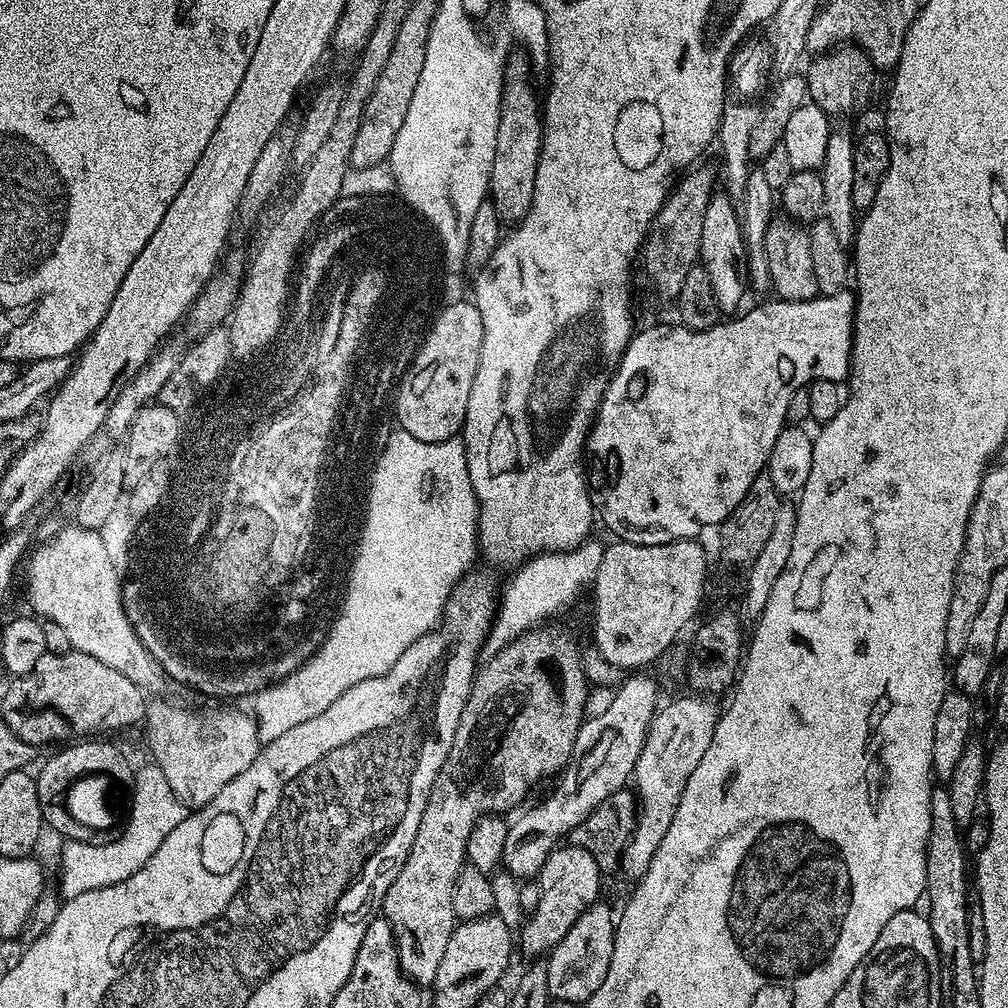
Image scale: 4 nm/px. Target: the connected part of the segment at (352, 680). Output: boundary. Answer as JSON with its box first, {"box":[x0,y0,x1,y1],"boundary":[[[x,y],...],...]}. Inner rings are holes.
{"box":[254,430,480,744],"boundary":[[[392,430],[375,466],[400,466],[400,472],[396,472],[396,478],[372,478],[369,482],[372,516],[368,516],[368,536],[364,536],[364,552],[360,552],[356,576],[352,576],[352,592],[348,596],[348,608],[344,608],[344,620],[333,619],[318,647],[307,657],[309,660],[305,659],[295,672],[255,694],[254,719],[264,744],[282,738],[286,730],[294,730],[294,726],[322,714],[350,686],[366,678],[384,676],[392,661],[440,623],[448,595],[457,582],[473,571],[475,564],[472,563],[478,560],[480,507],[470,486],[463,439],[422,442],[414,434]]]}

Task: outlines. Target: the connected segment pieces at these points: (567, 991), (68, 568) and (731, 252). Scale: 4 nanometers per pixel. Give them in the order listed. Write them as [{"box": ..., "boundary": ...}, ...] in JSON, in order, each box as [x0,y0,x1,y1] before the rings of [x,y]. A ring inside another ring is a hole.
[{"box":[546,902,616,1006],"boundary":[[[605,902],[591,904],[587,910],[570,926],[566,938],[552,947],[547,953],[546,982],[548,994],[552,1000],[570,1002],[574,1006],[582,1006],[602,986],[602,978],[606,978],[606,970],[610,970],[610,958],[614,954],[614,938],[616,937],[616,920],[614,908]]]},{"box":[28,527,140,678],"boundary":[[[61,527],[55,536],[44,542],[48,544],[31,553],[32,573],[28,576],[31,611],[45,621],[62,626],[75,651],[90,654],[98,658],[98,662],[106,662],[106,666],[118,670],[118,674],[131,678],[132,672],[126,670],[126,648],[134,648],[140,639],[124,609],[118,564],[99,531],[71,527]]]},{"box":[699,190,746,313],"boundary":[[[716,190],[709,200],[702,219],[702,238],[699,263],[706,270],[710,286],[714,292],[716,305],[721,313],[732,312],[740,304],[746,290],[746,276],[742,271],[742,257],[745,255],[744,236],[741,232],[741,217],[738,215],[737,205],[724,190]]]}]

